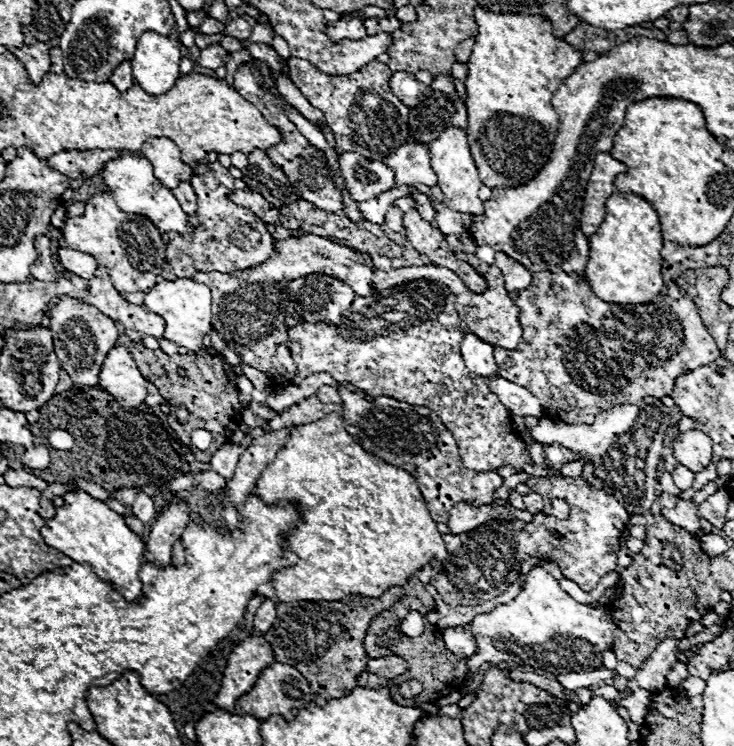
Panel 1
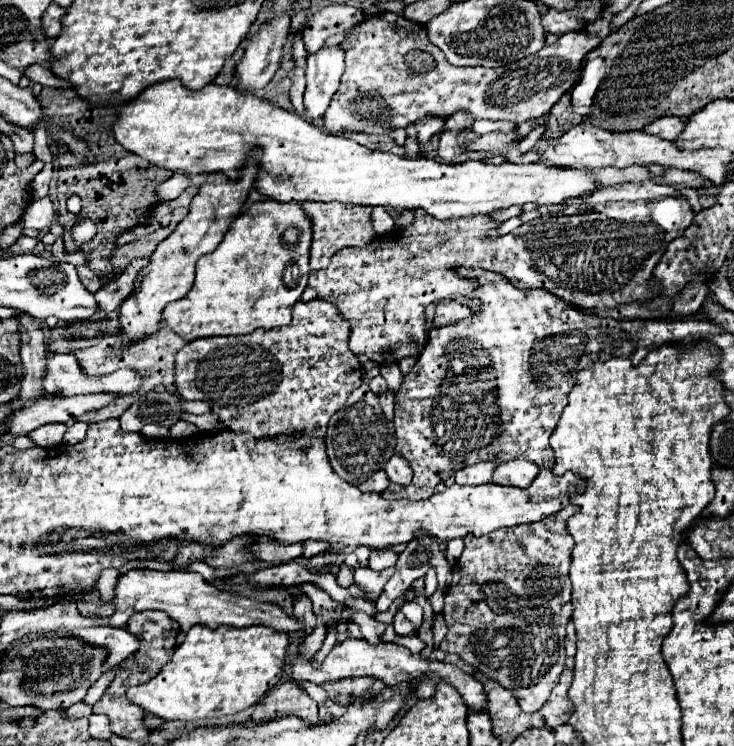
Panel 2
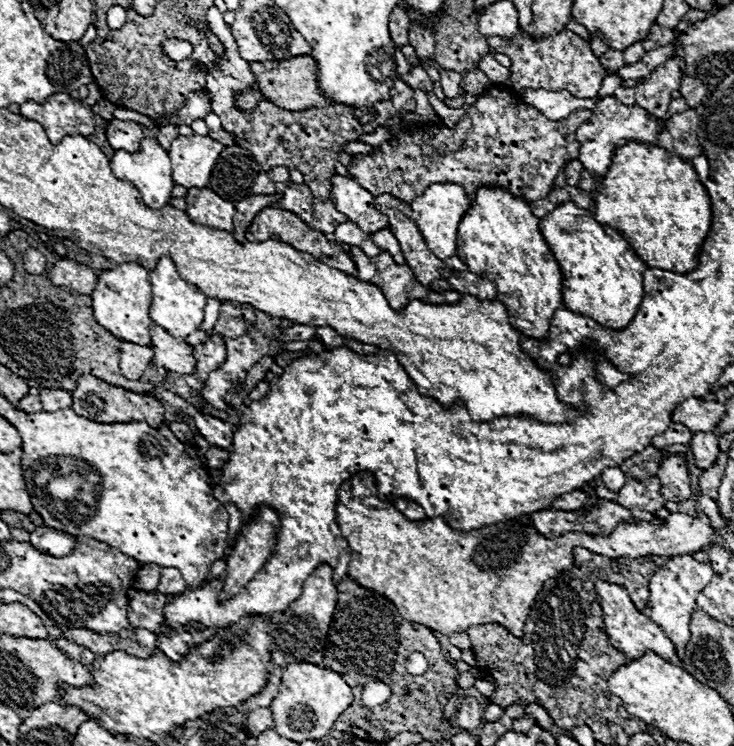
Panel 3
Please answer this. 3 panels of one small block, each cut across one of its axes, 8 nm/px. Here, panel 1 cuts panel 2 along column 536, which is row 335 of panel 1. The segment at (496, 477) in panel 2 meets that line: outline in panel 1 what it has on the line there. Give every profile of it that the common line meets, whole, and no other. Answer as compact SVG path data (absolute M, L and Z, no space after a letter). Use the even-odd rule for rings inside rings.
M470 332L462 340L462 360L466 368L476 376L482 378L498 376L498 364L492 356L492 350L494 350L492 344L484 344L480 338L476 338Z

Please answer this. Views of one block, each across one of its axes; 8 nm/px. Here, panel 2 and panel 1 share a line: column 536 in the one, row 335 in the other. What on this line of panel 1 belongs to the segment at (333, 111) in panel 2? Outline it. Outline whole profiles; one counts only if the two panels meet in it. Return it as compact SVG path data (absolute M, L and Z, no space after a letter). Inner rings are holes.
M68 296L52 298L48 302L48 310L50 310L48 328L52 332L54 352L60 358L62 370L66 370L66 374L74 380L74 384L96 386L102 362L104 362L106 354L116 346L118 330L116 330L114 322L108 316L104 316L102 312L98 312L96 308L92 308L80 300L72 300Z

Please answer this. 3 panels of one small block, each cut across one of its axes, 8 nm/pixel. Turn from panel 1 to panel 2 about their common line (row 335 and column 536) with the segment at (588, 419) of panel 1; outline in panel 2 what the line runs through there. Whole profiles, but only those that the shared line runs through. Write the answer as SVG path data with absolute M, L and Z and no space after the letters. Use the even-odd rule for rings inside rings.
M568 504L558 514L552 514L536 524L502 528L500 532L492 532L482 538L472 534L464 536L464 552L452 568L452 584L444 594L442 614L448 634L444 636L440 650L458 654L466 664L474 666L474 670L480 670L484 676L508 688L524 712L536 712L546 702L560 678L560 672L564 670L566 622L572 616L568 568L574 548L574 540L568 532L568 520L574 512L576 506Z

